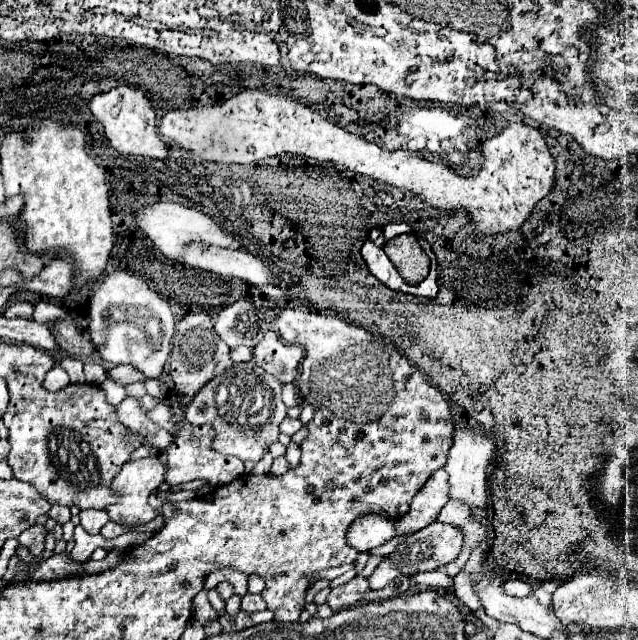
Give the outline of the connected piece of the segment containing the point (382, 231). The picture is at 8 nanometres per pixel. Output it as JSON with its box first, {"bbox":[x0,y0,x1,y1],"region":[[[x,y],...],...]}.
{"bbox":[362,224,424,296],"region":[[[388,224],[384,228],[374,228],[368,234],[368,240],[362,246],[362,256],[368,264],[368,270],[390,290],[394,292],[404,292],[404,294],[412,294],[412,296],[424,296],[418,288],[420,286],[410,286],[402,280],[402,276],[398,276],[398,270],[390,264],[384,246],[388,240],[404,234],[404,232],[412,232],[412,228],[408,224],[404,224],[404,228],[398,228],[398,224]]]}

